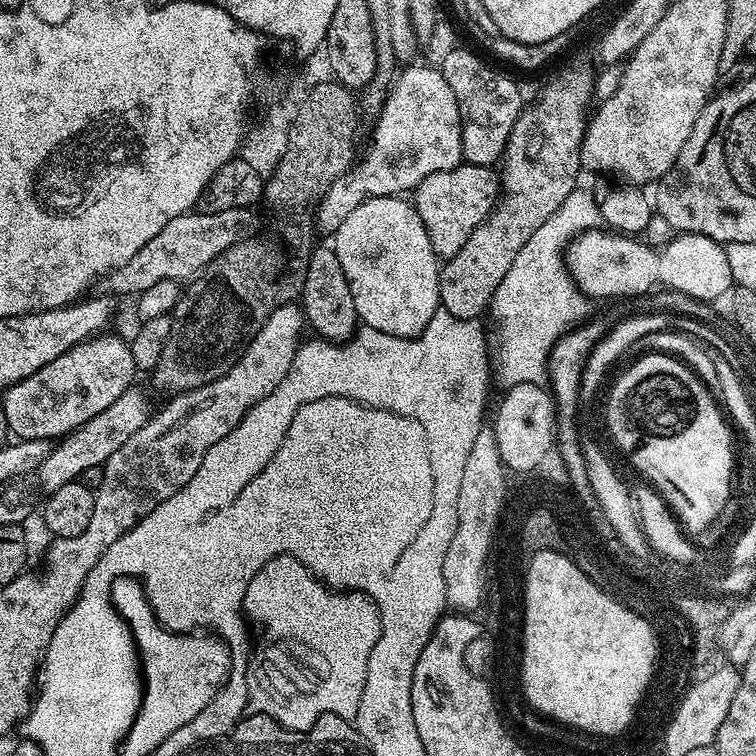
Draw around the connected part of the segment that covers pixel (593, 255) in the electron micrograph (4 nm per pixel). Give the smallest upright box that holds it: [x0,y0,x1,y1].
[565,230,733,302]

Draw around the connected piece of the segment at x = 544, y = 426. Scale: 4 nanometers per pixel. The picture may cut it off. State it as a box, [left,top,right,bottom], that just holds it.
[493,383,558,473]

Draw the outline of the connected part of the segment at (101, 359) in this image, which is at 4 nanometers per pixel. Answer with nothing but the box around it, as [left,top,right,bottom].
[2,334,138,441]

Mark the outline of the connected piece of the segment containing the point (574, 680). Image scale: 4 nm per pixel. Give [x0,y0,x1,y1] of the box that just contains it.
[522,552,644,730]

